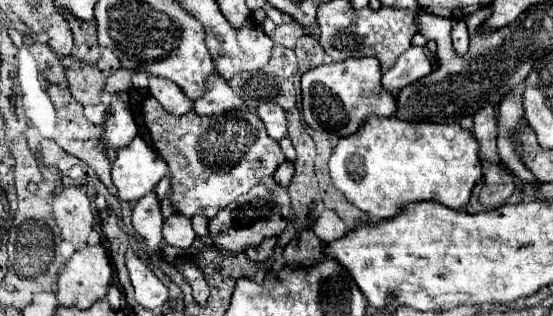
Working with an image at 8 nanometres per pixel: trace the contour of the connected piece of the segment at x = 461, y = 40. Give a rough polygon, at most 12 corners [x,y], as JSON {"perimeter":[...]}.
{"perimeter":[[465,21],[453,23],[451,41],[457,55],[465,55],[469,33]]}

